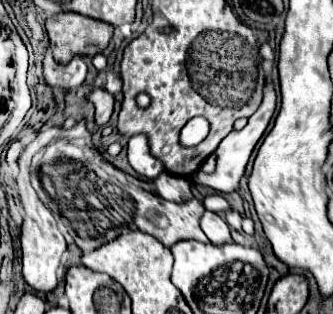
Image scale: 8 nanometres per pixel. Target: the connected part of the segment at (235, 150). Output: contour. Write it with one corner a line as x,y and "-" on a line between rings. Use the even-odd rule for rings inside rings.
265,89
263,103
261,103
261,107
249,117
247,125
245,125
241,131
231,131
231,133
217,145
217,149
213,151
213,155
217,157
215,171
213,171
211,175
199,173
199,179
201,179
199,185
219,185
219,189
221,189
221,185
225,185
223,189
235,191
235,189
239,187
239,179
241,179
243,173
245,173
245,165
247,165
247,161
249,161
249,157
251,157
251,151
253,151
253,147
257,145
257,141
261,139
261,135
265,133
265,129
267,129
267,125
269,125
269,121
271,121
271,117
273,117
273,113
275,113
275,91
273,91
273,89

